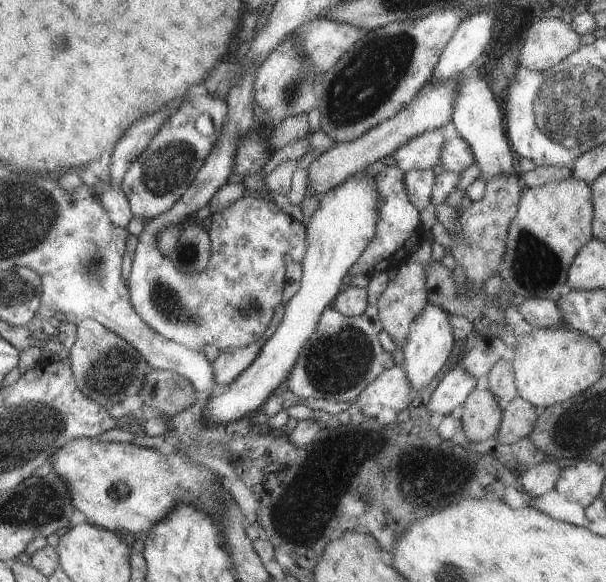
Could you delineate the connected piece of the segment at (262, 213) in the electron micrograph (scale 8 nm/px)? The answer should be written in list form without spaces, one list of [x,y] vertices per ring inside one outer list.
[[[254,65],[244,76],[241,76],[228,90],[228,118],[225,120],[222,132],[218,137],[214,151],[203,162],[195,179],[190,183],[188,190],[163,214],[150,219],[138,235],[138,244],[132,256],[132,269],[127,283],[128,296],[141,319],[153,331],[176,341],[187,349],[196,352],[203,351],[203,346],[210,343],[217,349],[227,350],[239,346],[246,346],[254,342],[267,329],[271,319],[255,319],[255,311],[259,309],[274,309],[283,301],[285,285],[285,269],[287,263],[295,261],[301,263],[306,252],[306,225],[292,219],[290,214],[284,213],[273,201],[241,196],[234,202],[227,204],[221,211],[209,217],[210,252],[207,267],[197,275],[187,276],[173,265],[169,256],[164,256],[158,248],[157,234],[166,227],[180,225],[185,218],[206,206],[214,193],[233,176],[234,157],[239,140],[255,123],[256,101],[254,100],[254,79],[260,65]]]

